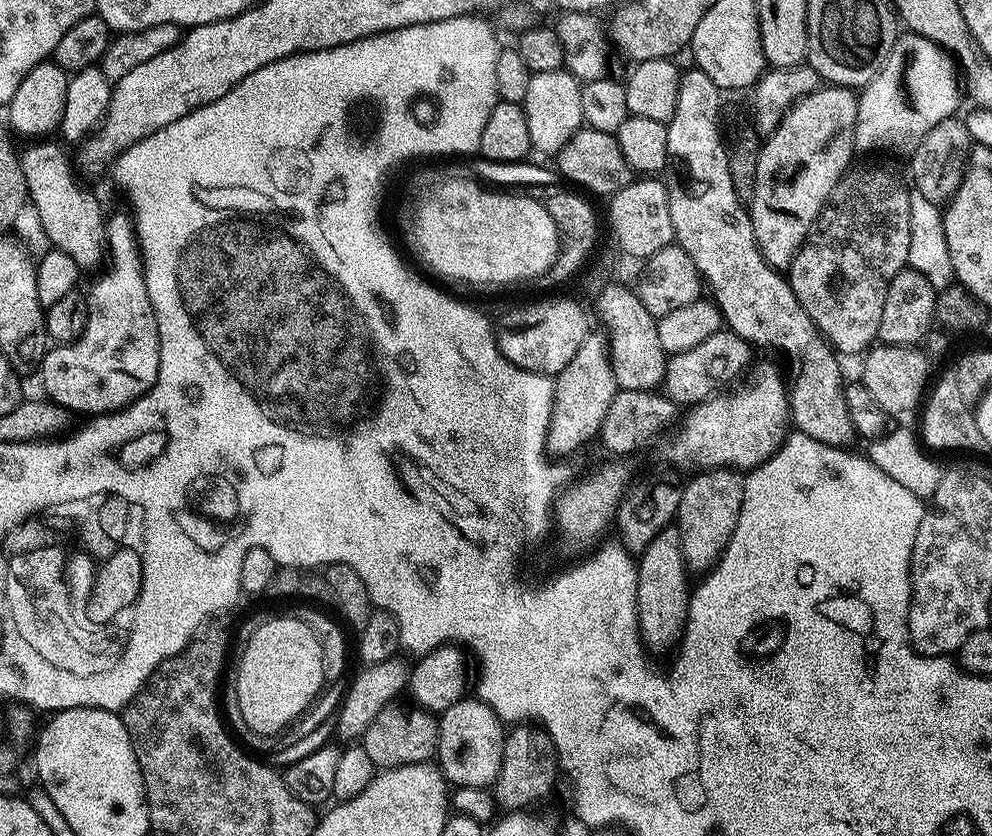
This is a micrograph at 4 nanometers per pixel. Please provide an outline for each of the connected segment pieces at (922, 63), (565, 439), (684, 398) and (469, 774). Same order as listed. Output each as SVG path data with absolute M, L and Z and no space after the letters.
M897 35L882 70L875 80L864 85L856 101L858 118L852 139L855 151L915 152L922 138L926 138L938 122L955 113L952 111L959 106L960 96L962 100L958 64L945 49L925 36Z
M589 331L588 336L582 338L582 346L578 346L574 358L570 358L570 362L566 362L564 369L554 377L552 413L548 423L548 437L544 443L549 457L568 456L578 451L583 444L595 441L600 435L606 410L610 410L610 402L614 402L616 397L618 389L612 359L608 356L605 337L597 332Z
M721 330L710 334L706 342L698 342L698 346L694 346L692 350L673 352L667 357L668 365L664 371L662 385L663 395L677 406L701 404L709 396L731 385L749 367L751 351L753 352L753 349L748 341L743 340L737 332Z
M465 698L454 702L445 712L439 713L438 746L435 759L444 773L444 779L456 788L474 786L491 789L502 770L505 725L491 706L479 698Z

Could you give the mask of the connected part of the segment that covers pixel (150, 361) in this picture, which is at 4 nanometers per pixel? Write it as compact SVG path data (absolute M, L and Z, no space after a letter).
M127 211L117 216L109 215L108 249L112 269L93 286L87 289L88 317L86 330L72 344L49 347L48 353L40 363L38 377L44 383L43 395L53 404L60 404L69 413L92 412L88 414L107 414L119 412L142 398L154 386L158 378L160 361L160 331L154 306L150 306L150 294L144 281L144 262L140 259L140 245L136 242L134 222Z

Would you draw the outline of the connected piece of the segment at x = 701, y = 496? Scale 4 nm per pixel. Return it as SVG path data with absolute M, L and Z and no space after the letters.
M709 468L695 473L696 476L688 485L683 485L680 493L680 508L676 511L675 527L680 530L682 538L682 554L689 573L707 574L716 567L720 555L726 550L730 538L734 534L734 526L738 526L738 514L744 501L744 476L730 468Z

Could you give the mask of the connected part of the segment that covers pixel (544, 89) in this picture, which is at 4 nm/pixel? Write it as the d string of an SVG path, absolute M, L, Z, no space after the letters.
M567 70L532 73L522 107L526 114L526 126L530 126L530 142L537 153L560 153L572 135L580 131L585 123L581 87L581 81Z

